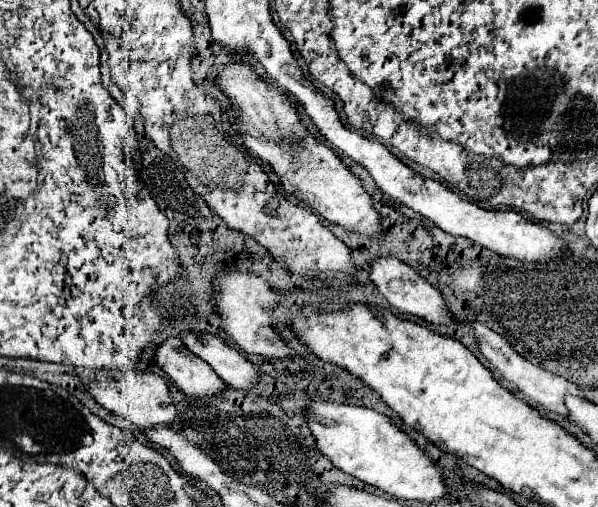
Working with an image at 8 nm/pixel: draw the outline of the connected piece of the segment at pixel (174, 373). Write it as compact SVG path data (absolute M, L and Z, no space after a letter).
M167 339L155 355L155 363L165 375L191 399L215 397L225 391L225 381L211 369L209 363L189 353L181 339Z

